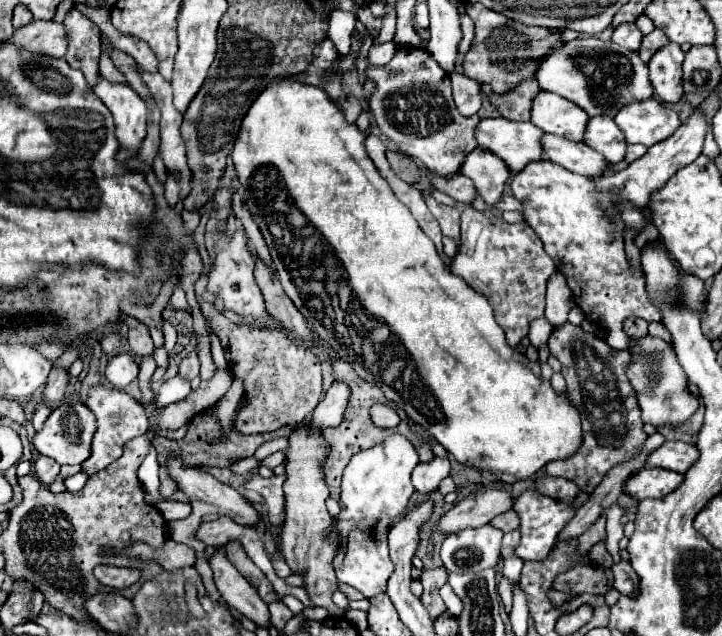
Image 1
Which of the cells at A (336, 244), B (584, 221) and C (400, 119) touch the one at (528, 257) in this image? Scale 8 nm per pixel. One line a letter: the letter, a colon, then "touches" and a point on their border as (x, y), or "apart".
A: touches (488, 303)
B: touches (541, 243)
C: apart

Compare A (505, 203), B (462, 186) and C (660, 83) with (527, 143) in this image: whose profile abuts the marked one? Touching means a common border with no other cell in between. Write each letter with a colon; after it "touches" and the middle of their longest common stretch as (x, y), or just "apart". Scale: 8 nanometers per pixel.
A: apart
B: apart
C: apart

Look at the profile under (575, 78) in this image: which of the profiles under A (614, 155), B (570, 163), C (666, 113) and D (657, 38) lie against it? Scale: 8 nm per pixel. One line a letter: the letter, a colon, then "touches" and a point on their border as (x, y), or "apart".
A: touches (601, 115)
B: apart
C: touches (629, 103)
D: touches (640, 58)

